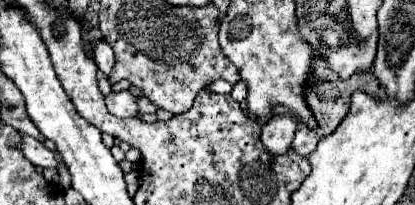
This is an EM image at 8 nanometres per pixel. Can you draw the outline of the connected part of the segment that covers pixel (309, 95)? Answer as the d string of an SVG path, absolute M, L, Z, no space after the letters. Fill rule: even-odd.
M314 56L314 60L316 60L314 72L310 74L308 84L306 84L306 102L310 104L310 110L314 112L314 118L318 122L318 134L320 136L328 136L346 118L346 114L350 110L350 96L356 90L366 92L366 94L370 94L376 100L380 98L380 90L378 90L378 80L372 76L372 72L356 74L350 80L342 82L342 80L336 80L336 74L334 72L328 72L328 68L324 66L324 60L320 60L320 56Z

